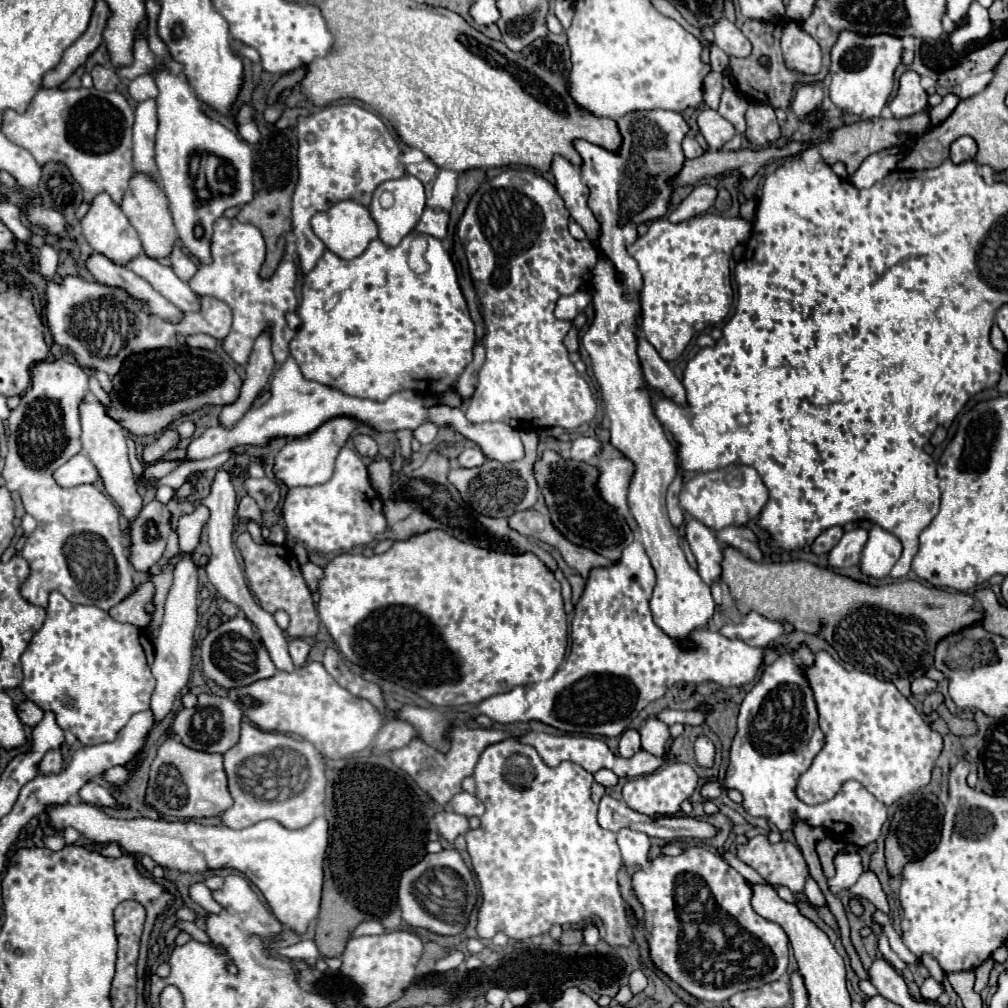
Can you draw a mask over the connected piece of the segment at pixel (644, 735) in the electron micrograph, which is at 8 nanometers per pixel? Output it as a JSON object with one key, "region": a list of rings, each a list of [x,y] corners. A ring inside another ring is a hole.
{"region":[[[648,718],[640,728],[642,748],[650,754],[664,756],[666,754],[666,742],[668,742],[668,726],[656,718]]]}

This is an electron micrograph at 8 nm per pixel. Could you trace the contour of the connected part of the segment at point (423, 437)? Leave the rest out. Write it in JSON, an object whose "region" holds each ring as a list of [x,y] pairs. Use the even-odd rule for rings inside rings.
{"region":[[[424,422],[420,428],[416,428],[416,430],[414,430],[414,438],[416,438],[416,440],[420,440],[422,444],[426,444],[426,440],[434,440],[432,430],[436,430],[436,426],[434,426],[432,422]],[[428,430],[430,430],[430,434],[426,434]]]}

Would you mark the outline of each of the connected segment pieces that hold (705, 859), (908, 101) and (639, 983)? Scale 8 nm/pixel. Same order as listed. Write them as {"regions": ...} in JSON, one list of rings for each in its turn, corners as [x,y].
{"regions":[[[[688,848],[680,856],[662,854],[652,860],[652,868],[634,874],[632,886],[646,910],[652,962],[696,1000],[724,1002],[740,990],[786,974],[786,932],[754,912],[752,886],[708,848]]],[[[906,70],[900,78],[896,98],[890,102],[894,118],[908,118],[928,106],[928,94],[920,86],[920,76],[914,70]]],[[[642,970],[632,972],[632,976],[630,976],[630,990],[632,990],[632,994],[644,992],[644,988],[646,988],[646,976],[644,976],[644,972]]]]}

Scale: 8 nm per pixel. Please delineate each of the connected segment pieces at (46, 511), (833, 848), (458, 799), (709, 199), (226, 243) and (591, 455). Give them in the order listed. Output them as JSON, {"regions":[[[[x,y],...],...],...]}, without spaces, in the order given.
{"regions":[[[[64,358],[54,362],[38,362],[32,368],[32,386],[22,396],[22,402],[18,408],[12,410],[12,416],[8,418],[8,456],[2,476],[6,478],[6,488],[16,490],[22,496],[24,508],[28,514],[32,514],[38,520],[38,528],[30,534],[22,548],[22,558],[30,566],[30,576],[20,586],[20,594],[30,604],[48,606],[48,594],[52,590],[58,590],[64,594],[70,602],[76,604],[90,604],[98,606],[100,610],[110,610],[118,602],[122,602],[132,592],[132,574],[134,568],[128,562],[126,548],[122,544],[122,528],[120,528],[120,512],[114,506],[114,502],[102,494],[96,486],[76,486],[76,488],[60,488],[52,472],[68,462],[72,456],[76,456],[82,450],[80,444],[80,404],[88,398],[88,374],[84,368],[80,368],[74,362],[68,362]]],[[[826,838],[822,842],[818,842],[818,856],[820,856],[820,862],[822,862],[822,868],[824,868],[824,874],[830,878],[836,874],[836,868],[834,868],[834,856],[838,852],[844,852],[846,850],[846,844],[842,846],[840,842],[832,840],[832,838]]],[[[460,792],[448,803],[452,807],[449,812],[456,812],[456,814],[462,814],[462,816],[468,818],[468,828],[470,828],[470,818],[478,818],[480,820],[484,816],[484,804],[474,794]]],[[[698,184],[694,186],[694,190],[682,200],[682,204],[668,216],[670,222],[678,224],[678,222],[684,222],[684,220],[690,220],[698,214],[704,214],[712,208],[716,200],[716,188],[708,186],[708,184]]],[[[218,218],[214,224],[214,236],[212,236],[212,258],[214,262],[208,266],[198,266],[198,272],[190,278],[190,288],[200,296],[214,296],[222,302],[226,302],[234,312],[234,324],[230,334],[224,338],[222,346],[230,354],[230,358],[236,364],[246,364],[248,356],[252,352],[254,340],[264,332],[266,328],[272,332],[274,342],[274,358],[278,364],[284,364],[284,360],[290,354],[290,340],[294,338],[294,330],[286,324],[284,314],[294,312],[298,302],[294,294],[296,286],[296,264],[290,260],[280,262],[276,274],[268,280],[262,280],[258,276],[260,266],[264,262],[264,238],[260,230],[252,224],[242,224],[236,218]]],[[[578,436],[572,442],[570,460],[576,460],[576,462],[594,462],[598,454],[600,454],[600,442],[596,438]]]]}

